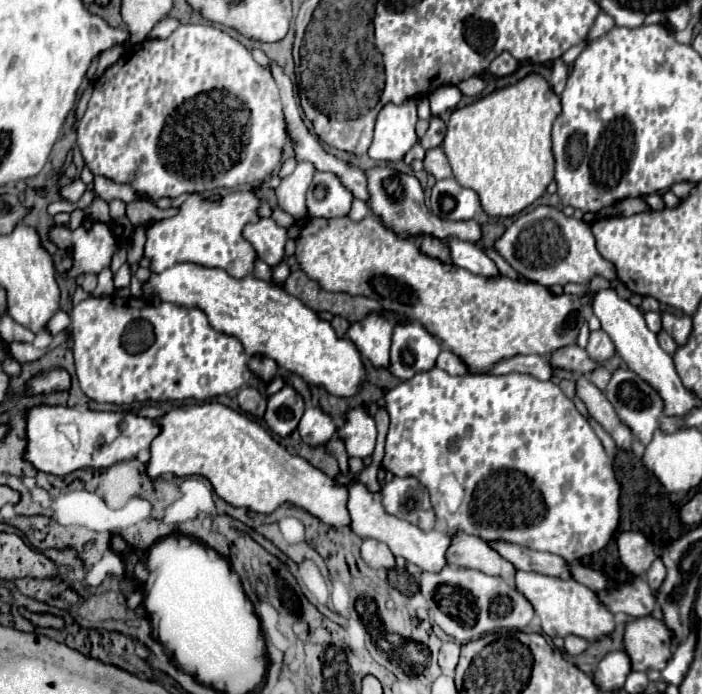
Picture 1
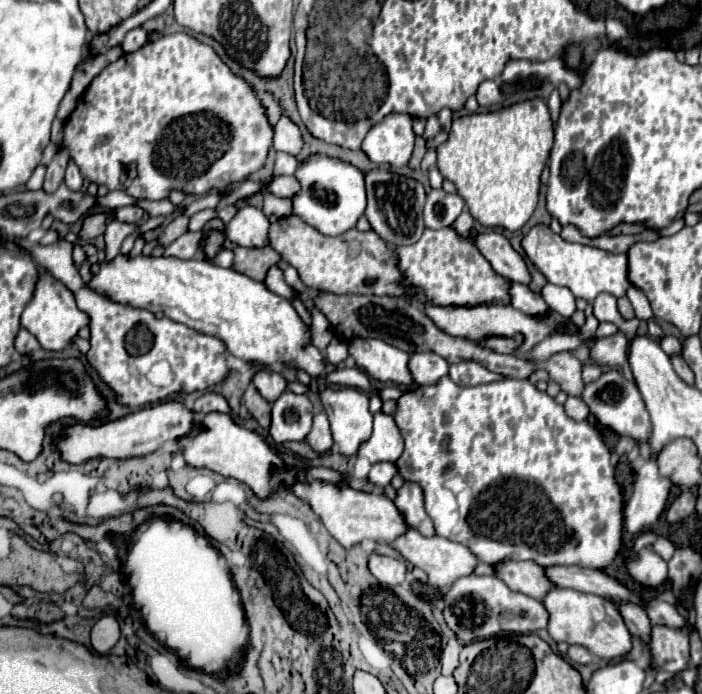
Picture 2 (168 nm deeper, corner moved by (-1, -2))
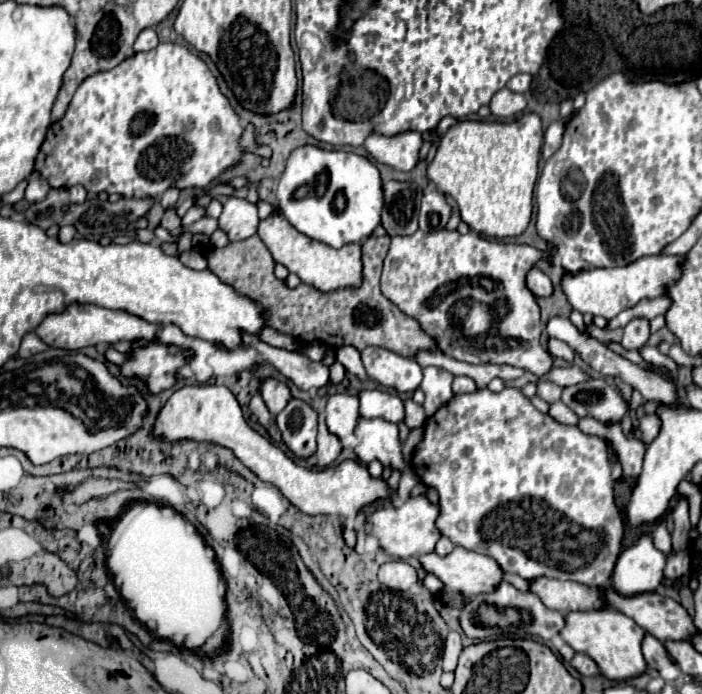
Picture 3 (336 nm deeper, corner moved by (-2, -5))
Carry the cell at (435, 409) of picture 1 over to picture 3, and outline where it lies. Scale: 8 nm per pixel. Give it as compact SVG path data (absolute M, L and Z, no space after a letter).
M485 388L485 390L475 390L475 392L463 394L463 396L453 396L443 408L439 408L435 412L435 416L427 418L423 440L419 442L417 452L413 456L413 466L415 466L417 476L427 486L437 488L439 506L441 506L437 526L453 544L479 552L479 554L485 554L485 556L491 556L499 562L503 572L519 574L525 580L547 576L547 578L555 578L555 580L575 580L575 582L587 584L587 586L609 586L611 584L611 572L613 572L613 566L621 552L625 521L619 514L619 510L615 506L615 498L613 498L613 478L611 478L607 444L597 436L583 434L577 426L559 424L549 414L539 412L529 402L529 398L525 398L521 394L519 388L505 388L499 394Z

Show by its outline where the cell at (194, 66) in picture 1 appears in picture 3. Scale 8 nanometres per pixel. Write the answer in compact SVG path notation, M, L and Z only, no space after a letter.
M161 42L157 48L149 50L149 52L137 52L131 58L123 60L119 66L115 66L113 70L107 72L99 72L93 74L89 78L85 78L85 82L81 82L81 86L77 88L73 100L69 102L69 108L65 112L65 116L51 124L45 136L45 142L41 144L41 150L35 158L35 168L33 172L37 172L51 188L71 188L71 186L85 186L87 192L99 194L99 192L109 192L109 194L121 194L125 198L161 198L161 194L175 186L175 188L207 188L211 182L217 180L217 176L225 170L231 168L239 162L241 152L237 148L237 142L243 134L243 124L239 120L239 116L233 112L233 108L229 106L227 98L219 92L217 80L213 78L213 74L209 72L209 68L205 66L205 62L201 58L197 58L195 54L191 54L187 48L179 46L179 44L171 44L171 42Z

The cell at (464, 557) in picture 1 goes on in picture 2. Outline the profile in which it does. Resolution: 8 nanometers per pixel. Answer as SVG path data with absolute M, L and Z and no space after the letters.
M504 559L504 563L494 563L496 577L500 577L512 591L520 591L534 599L544 597L554 585L546 579L544 569L532 561Z

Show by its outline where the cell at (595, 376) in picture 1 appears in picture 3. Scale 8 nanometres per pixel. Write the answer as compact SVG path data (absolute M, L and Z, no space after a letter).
M555 366L553 370L549 370L549 374L541 376L539 380L549 380L549 382L555 382L559 386L573 386L573 384L579 384L583 380L589 380L589 376L579 368L579 366Z

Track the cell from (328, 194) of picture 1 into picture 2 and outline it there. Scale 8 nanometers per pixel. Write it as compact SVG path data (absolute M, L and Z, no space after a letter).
M314 155L304 161L304 165L294 173L302 183L302 193L292 199L292 213L304 219L308 225L318 229L322 235L342 235L352 229L358 217L366 209L364 173L350 163L334 157Z

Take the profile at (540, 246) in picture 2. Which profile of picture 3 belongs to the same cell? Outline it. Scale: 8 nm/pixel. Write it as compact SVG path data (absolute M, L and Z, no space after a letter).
M645 256L637 262L623 268L607 268L607 270L583 270L577 276L565 274L563 290L567 294L569 304L581 314L603 316L607 320L615 318L619 312L633 308L641 300L651 300L665 296L665 290L681 278L681 264L685 256Z

